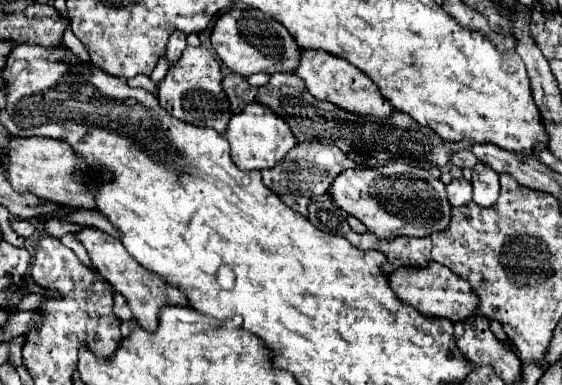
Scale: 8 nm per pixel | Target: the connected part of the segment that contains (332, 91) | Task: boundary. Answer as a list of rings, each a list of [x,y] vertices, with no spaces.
[[[302,49],[300,51],[300,65],[294,71],[306,85],[306,89],[316,97],[330,101],[346,111],[354,111],[358,115],[372,115],[372,117],[388,117],[392,113],[392,105],[378,93],[376,85],[364,75],[354,69],[348,61],[340,57],[330,57],[330,53],[322,53],[320,49]]]

